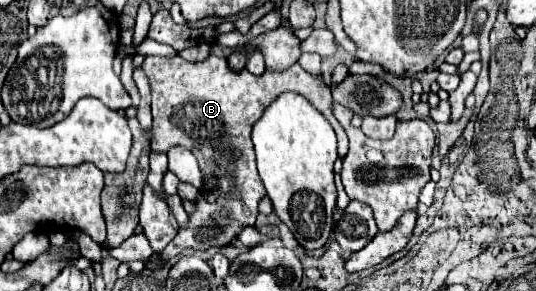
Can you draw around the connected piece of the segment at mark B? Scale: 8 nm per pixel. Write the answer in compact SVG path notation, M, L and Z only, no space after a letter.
M147 56L143 70L151 82L153 94L153 152L167 152L171 146L189 148L203 172L203 180L217 178L217 184L209 194L195 198L195 212L189 222L179 228L173 242L161 252L163 262L181 254L185 248L209 250L229 246L243 228L255 226L257 204L265 196L265 186L255 166L255 152L251 142L253 124L263 116L267 106L285 92L305 96L333 126L339 140L339 156L347 154L347 134L343 126L331 114L331 90L315 76L305 72L299 64L277 72L265 70L261 76L253 76L249 70L239 74L227 66L225 58L209 56L203 62L187 62L181 56L161 58Z

